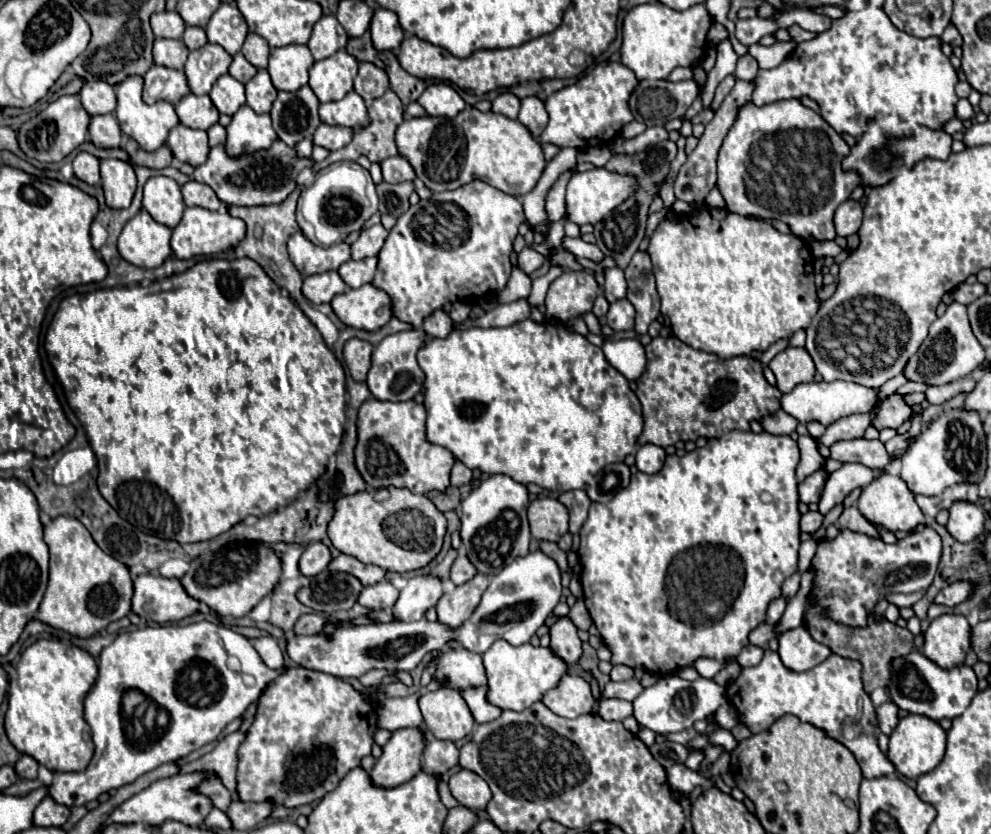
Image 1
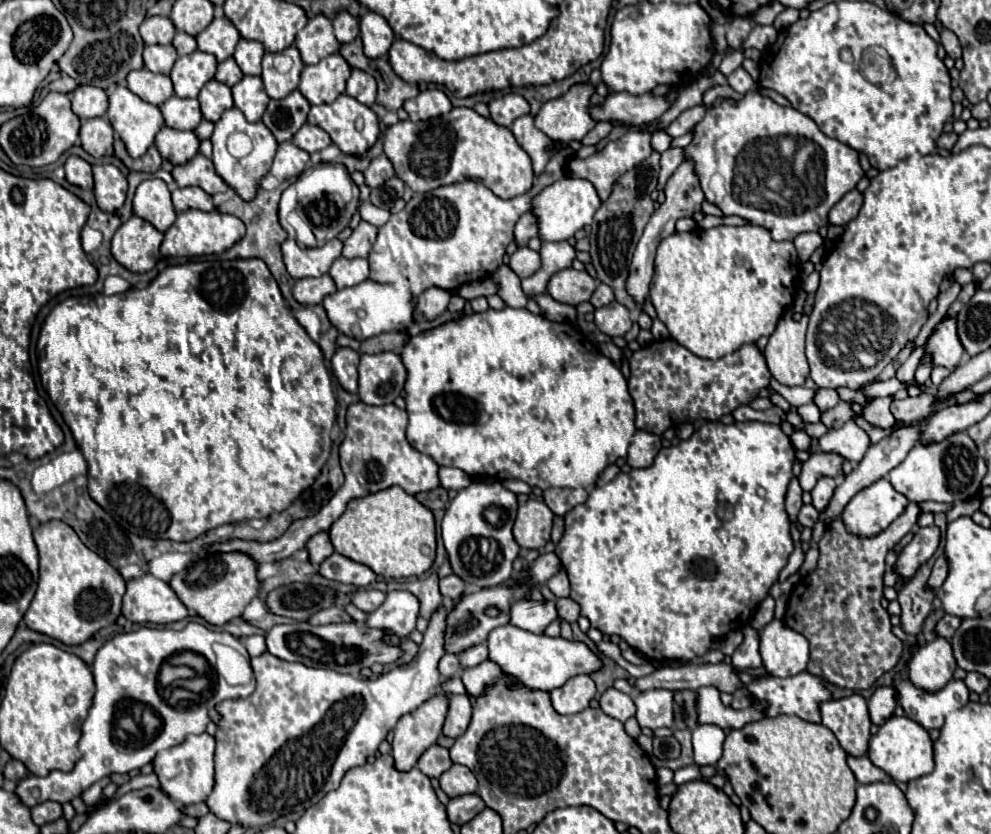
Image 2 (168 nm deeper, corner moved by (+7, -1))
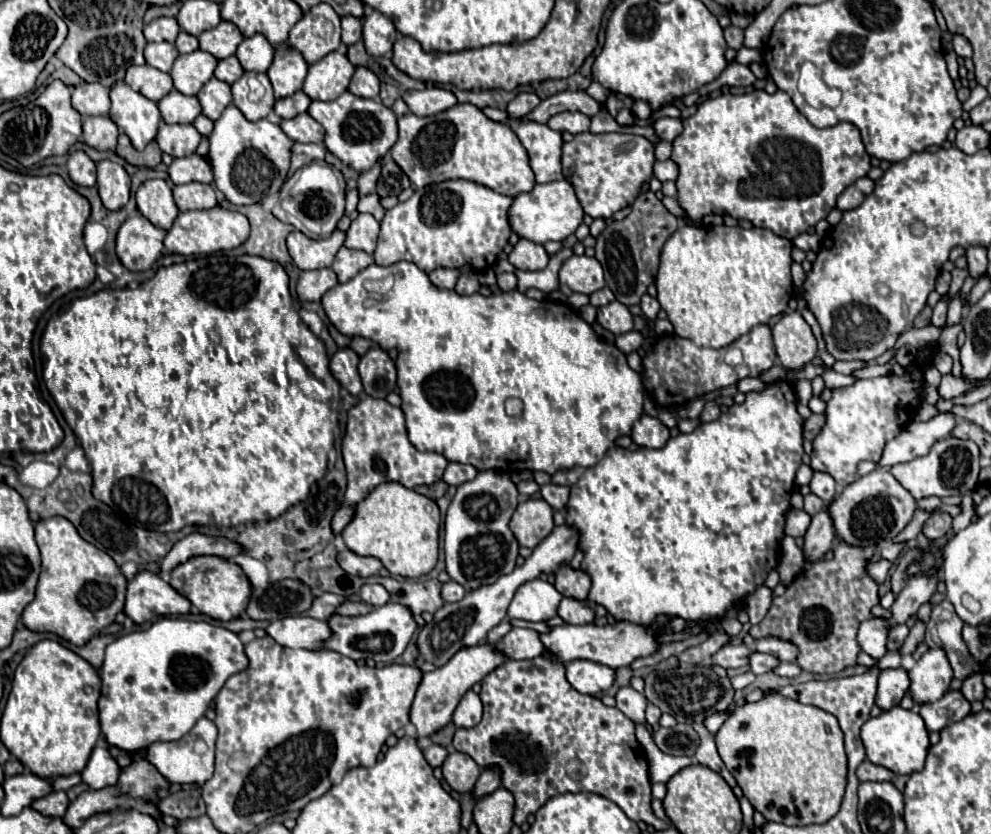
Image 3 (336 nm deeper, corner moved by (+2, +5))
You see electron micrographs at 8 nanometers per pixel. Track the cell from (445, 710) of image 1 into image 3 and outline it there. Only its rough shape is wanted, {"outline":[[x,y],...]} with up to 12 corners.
{"outline":[[468,691],[458,703],[452,723],[470,729],[482,719],[482,701]]}

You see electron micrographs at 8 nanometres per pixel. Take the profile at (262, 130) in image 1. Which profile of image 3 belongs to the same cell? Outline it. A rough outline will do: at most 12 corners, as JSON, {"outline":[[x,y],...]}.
{"outline":[[228,105],[210,139],[214,185],[234,205],[282,187],[278,123]]}

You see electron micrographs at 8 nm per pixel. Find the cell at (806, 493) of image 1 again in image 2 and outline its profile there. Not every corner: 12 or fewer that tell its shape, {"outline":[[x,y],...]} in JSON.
{"outline":[[811,453],[803,463],[799,483],[811,491],[819,477],[843,477],[845,457]]}

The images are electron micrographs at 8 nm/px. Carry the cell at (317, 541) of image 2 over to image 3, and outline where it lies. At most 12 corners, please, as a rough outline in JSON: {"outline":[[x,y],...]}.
{"outline":[[340,507],[332,519],[332,533],[338,537],[348,525],[354,507]]}

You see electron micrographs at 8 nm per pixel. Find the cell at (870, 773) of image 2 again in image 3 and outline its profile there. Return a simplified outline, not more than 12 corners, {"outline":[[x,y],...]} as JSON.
{"outline":[[864,759],[856,769],[860,781],[892,781],[894,773]]}

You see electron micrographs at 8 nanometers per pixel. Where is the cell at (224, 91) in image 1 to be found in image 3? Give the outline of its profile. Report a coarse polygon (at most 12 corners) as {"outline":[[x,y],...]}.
{"outline":[[212,77],[200,91],[202,113],[216,121],[232,103],[230,85]]}

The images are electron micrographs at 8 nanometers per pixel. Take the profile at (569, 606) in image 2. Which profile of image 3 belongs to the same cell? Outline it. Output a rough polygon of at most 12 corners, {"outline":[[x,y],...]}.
{"outline":[[568,565],[556,571],[554,587],[564,597],[586,601],[590,577]]}

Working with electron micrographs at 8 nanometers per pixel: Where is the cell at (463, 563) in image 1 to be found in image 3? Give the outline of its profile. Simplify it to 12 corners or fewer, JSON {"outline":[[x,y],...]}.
{"outline":[[456,581],[442,585],[442,599],[452,603],[464,597],[464,587]]}

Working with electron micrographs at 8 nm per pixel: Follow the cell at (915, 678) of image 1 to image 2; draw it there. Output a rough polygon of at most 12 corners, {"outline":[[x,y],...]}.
{"outline":[[909,679],[899,687],[905,715],[941,729],[947,713],[969,703],[963,681],[927,693]]}

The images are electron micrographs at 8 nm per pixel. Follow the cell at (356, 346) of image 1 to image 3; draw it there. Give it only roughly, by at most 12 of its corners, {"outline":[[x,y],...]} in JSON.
{"outline":[[338,349],[330,371],[354,397],[362,395],[358,355]]}

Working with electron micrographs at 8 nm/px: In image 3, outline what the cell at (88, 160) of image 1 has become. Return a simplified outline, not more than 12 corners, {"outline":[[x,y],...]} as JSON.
{"outline":[[84,151],[70,155],[76,185],[96,185],[96,163]]}

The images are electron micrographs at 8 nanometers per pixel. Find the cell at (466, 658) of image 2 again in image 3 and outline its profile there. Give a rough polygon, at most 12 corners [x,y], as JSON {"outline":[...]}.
{"outline":[[508,621],[496,625],[488,633],[486,643],[494,645],[498,639],[502,639],[510,629]]}

